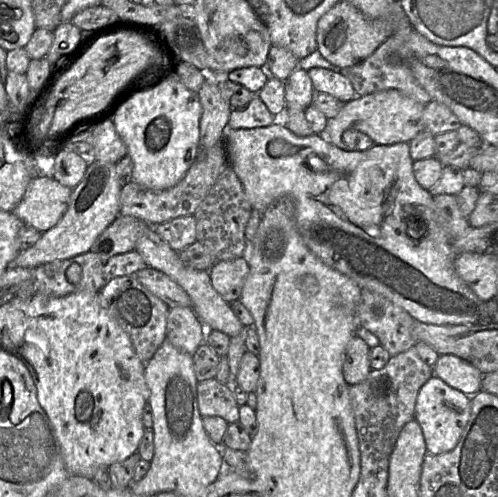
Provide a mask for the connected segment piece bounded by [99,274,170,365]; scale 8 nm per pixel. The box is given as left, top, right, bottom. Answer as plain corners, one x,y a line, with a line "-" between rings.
135,274
115,277
99,291
100,304
129,335
137,356
146,365
167,339
169,306
155,296
137,279

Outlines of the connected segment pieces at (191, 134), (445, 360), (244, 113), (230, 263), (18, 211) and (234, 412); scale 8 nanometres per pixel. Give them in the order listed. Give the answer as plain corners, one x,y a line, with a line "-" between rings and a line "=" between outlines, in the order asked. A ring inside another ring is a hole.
177,74
127,100
118,109
113,123
134,164
132,181
152,190
178,184
198,158
201,116
198,92
188,89
=
440,355
432,369
434,376
467,396
474,396
481,391
482,373
457,356
=
255,95
247,107
231,110
228,129
267,127
274,124
274,117
261,98
=
243,256
218,261
209,269
213,287
228,303
240,299
248,273
249,264
=
50,174
32,175
22,200
12,212
25,225
42,233
46,232
66,212
71,192
71,188
64,186
=
215,377
198,381
197,398
202,417
219,416
228,424
239,421
239,405
232,387
220,383

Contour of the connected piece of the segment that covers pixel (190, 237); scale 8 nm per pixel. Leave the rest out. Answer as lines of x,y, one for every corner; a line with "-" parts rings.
194,215
181,216
156,225
156,231
176,251
182,251
197,241

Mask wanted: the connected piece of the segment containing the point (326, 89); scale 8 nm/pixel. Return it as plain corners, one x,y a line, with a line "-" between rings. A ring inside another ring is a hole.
315,67
308,70
313,88
322,93
328,93
342,103
347,103
356,97
356,92
348,78
338,72
326,68

